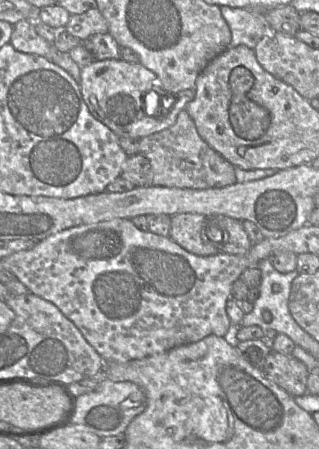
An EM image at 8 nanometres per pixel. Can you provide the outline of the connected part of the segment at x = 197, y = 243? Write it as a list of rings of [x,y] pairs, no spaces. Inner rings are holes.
[[[180,213],[171,216],[169,237],[188,252],[198,256],[220,253],[220,244],[208,244],[201,238],[201,230],[209,223],[202,214]]]

